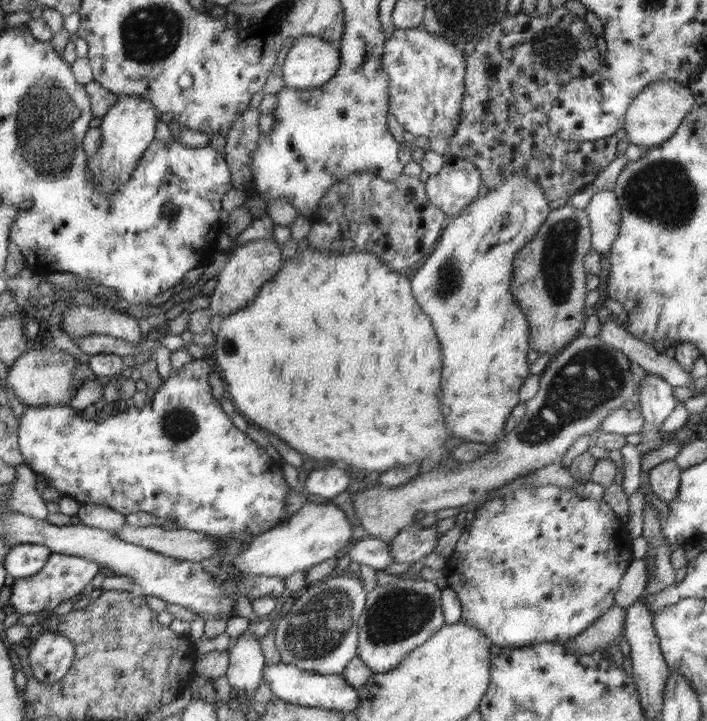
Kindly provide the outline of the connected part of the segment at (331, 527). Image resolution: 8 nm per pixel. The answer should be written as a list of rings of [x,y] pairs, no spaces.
[[[306,501],[300,511],[279,526],[260,534],[240,555],[231,560],[242,574],[287,578],[295,572],[307,571],[336,557],[337,552],[348,545],[352,537],[352,524],[346,512],[338,505],[332,502],[315,504]]]

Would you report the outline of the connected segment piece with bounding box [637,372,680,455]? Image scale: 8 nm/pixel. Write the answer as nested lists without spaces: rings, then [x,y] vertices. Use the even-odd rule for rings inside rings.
[[[648,373],[647,375],[639,381],[638,387],[638,399],[639,406],[637,407],[640,410],[640,414],[642,414],[642,418],[644,418],[644,425],[642,425],[642,431],[640,431],[640,436],[642,436],[642,440],[637,445],[637,447],[641,450],[641,453],[650,454],[652,450],[656,450],[658,446],[660,447],[664,442],[662,439],[662,423],[676,406],[680,402],[673,394],[673,386],[666,382],[662,377]]]

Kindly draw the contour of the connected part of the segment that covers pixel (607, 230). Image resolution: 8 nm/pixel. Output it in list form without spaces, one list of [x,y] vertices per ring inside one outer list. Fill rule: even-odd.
[[[602,190],[596,192],[587,207],[589,225],[593,227],[593,245],[602,255],[610,258],[612,245],[618,237],[620,219],[622,219],[622,206],[614,192]]]

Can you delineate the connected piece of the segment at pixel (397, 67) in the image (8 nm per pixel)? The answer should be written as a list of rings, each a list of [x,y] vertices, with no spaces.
[[[424,27],[395,29],[385,44],[383,68],[391,87],[390,114],[414,136],[453,136],[464,94],[465,52]]]

